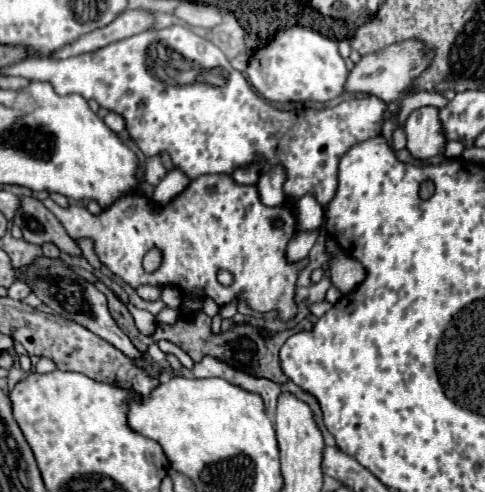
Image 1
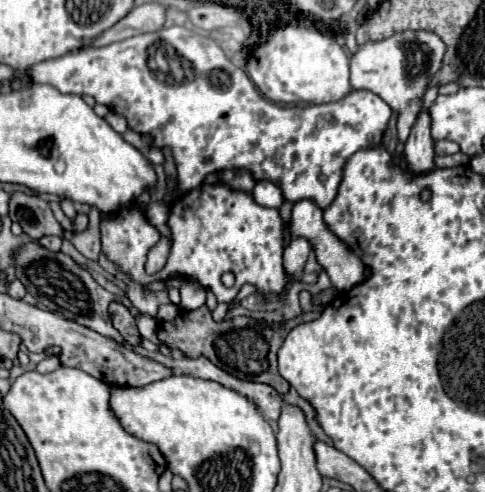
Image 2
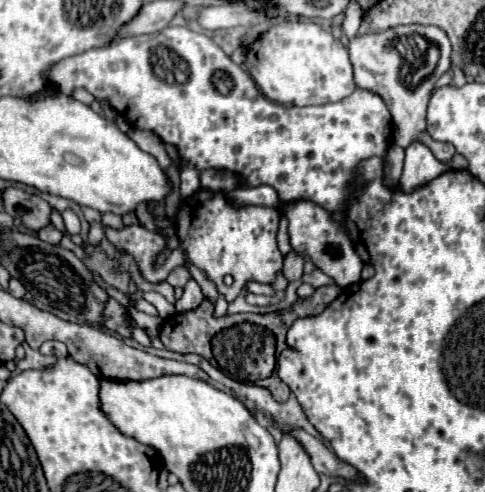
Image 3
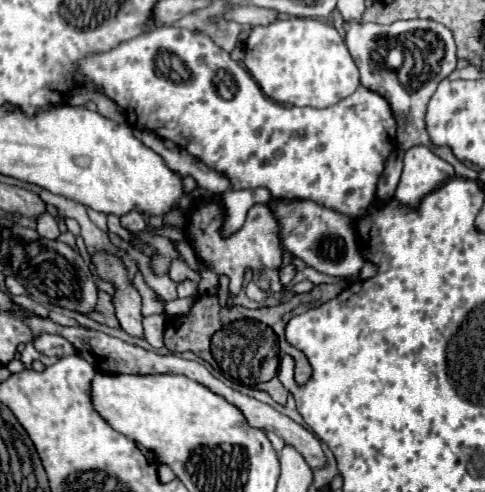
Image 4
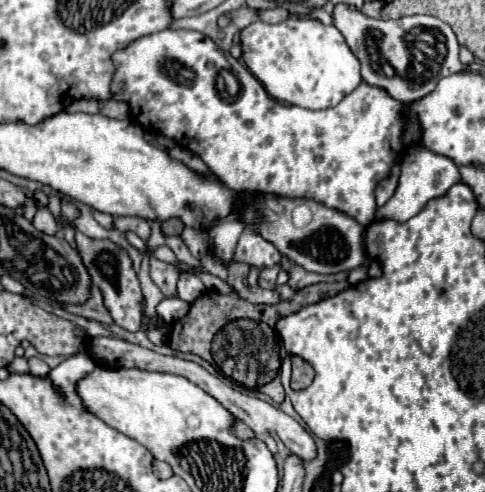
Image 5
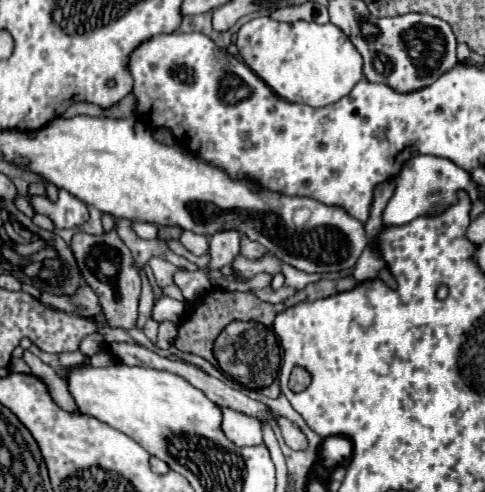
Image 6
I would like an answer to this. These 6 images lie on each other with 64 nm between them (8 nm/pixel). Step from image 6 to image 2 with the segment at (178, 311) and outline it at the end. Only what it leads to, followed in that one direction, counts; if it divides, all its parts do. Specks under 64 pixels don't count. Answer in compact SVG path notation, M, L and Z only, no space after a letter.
M192 278L184 280L184 284L180 286L180 294L182 294L182 300L178 304L180 310L196 310L206 302L206 290Z

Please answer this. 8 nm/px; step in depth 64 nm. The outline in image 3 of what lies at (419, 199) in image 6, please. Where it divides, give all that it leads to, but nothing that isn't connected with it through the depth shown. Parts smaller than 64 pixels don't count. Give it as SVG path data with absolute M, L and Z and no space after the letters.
M410 144L406 148L404 172L400 178L400 190L404 194L412 194L414 190L426 186L430 180L438 178L440 174L448 172L450 168L436 160L434 154L424 144Z

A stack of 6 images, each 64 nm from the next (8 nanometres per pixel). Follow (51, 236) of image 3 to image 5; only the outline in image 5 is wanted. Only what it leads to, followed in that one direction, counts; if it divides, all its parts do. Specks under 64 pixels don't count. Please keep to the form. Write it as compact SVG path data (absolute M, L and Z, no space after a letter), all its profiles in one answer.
M48 208L38 210L36 216L34 216L34 220L32 220L32 224L34 224L38 230L46 232L46 234L56 234L56 230L58 230L58 224L56 224L56 220L54 220L54 216L50 214Z

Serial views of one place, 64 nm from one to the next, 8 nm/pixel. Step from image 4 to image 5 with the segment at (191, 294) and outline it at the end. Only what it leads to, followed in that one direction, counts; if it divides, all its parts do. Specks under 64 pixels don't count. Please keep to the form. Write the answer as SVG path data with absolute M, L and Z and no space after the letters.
M180 272L178 278L178 296L186 302L194 302L196 298L200 298L206 292L206 286L202 284L202 280L196 274L190 272Z

